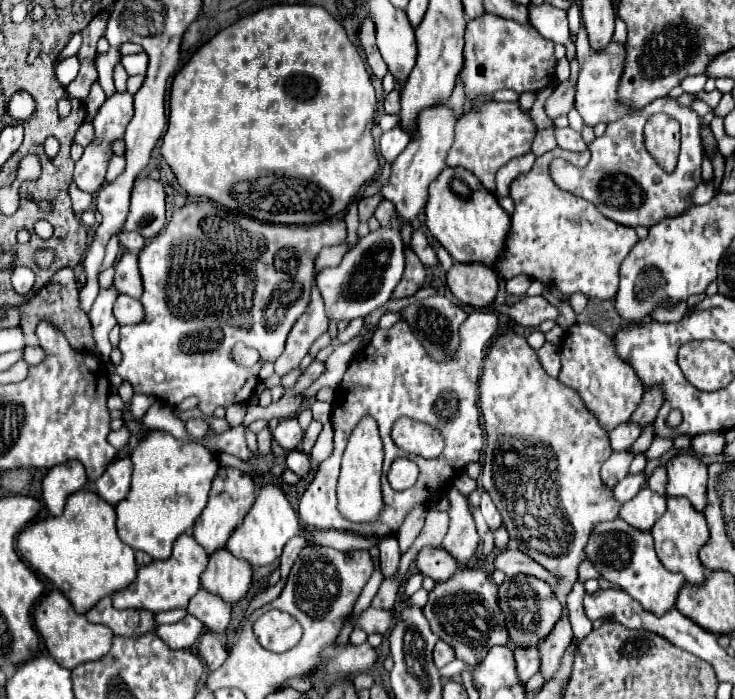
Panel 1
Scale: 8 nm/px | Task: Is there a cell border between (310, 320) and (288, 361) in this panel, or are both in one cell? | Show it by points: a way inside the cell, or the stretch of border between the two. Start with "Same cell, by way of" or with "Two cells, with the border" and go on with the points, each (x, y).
Same cell, by way of (300, 350)

